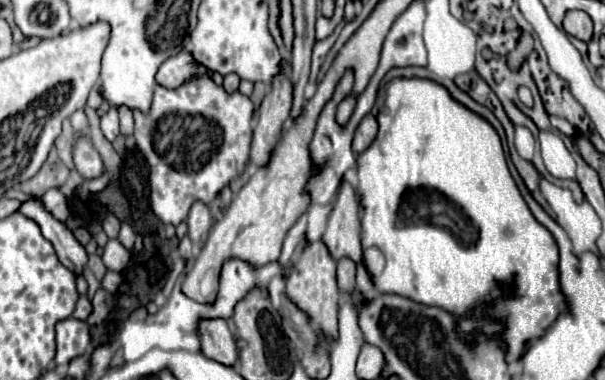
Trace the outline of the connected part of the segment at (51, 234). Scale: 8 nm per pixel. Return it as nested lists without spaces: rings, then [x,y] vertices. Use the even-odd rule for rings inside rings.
[[[35,199],[23,203],[19,211],[41,227],[43,237],[53,243],[53,249],[55,249],[59,261],[67,269],[71,269],[75,275],[81,275],[83,269],[87,267],[87,253],[85,253],[83,245],[73,237],[73,233],[65,227],[65,223],[61,223],[49,211],[45,211],[41,201],[35,201]]]

